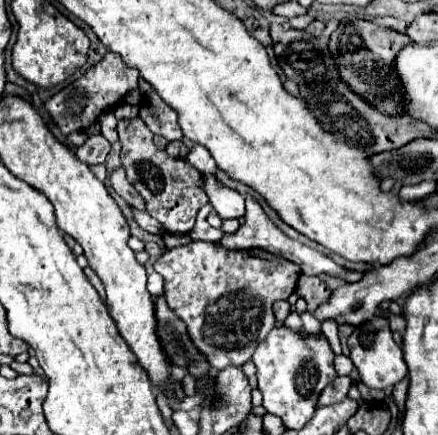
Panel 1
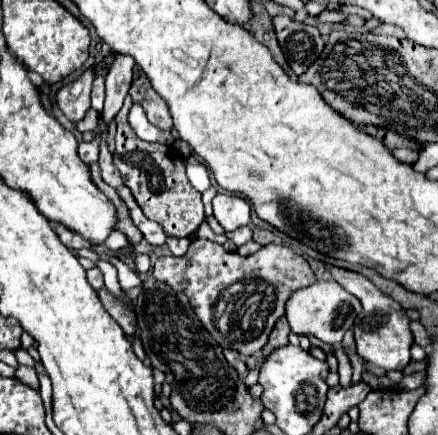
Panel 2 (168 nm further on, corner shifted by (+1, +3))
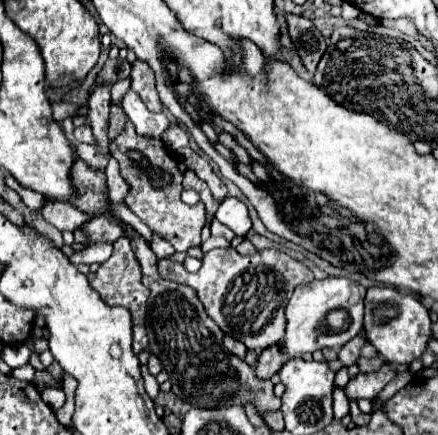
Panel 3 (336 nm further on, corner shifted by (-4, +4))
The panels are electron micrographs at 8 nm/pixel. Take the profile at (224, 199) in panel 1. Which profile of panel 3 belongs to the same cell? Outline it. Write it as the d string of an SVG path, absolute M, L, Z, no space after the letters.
M227 196L227 198L219 204L219 210L217 210L215 218L217 218L221 224L225 224L227 228L231 228L237 236L245 236L245 234L251 230L249 210L247 210L245 202L239 200L239 198Z

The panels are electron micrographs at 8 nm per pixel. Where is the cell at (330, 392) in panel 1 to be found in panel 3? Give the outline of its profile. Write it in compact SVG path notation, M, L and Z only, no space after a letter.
M363 332L359 336L355 336L353 340L349 340L341 350L339 350L339 360L345 364L345 366L351 366L359 360L361 356L361 346L365 344L365 336Z

